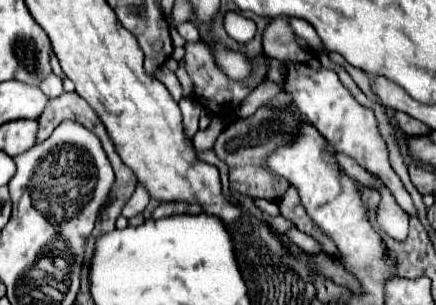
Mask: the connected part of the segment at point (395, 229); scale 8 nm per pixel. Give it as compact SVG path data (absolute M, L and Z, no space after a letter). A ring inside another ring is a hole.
M380 186L382 202L378 204L378 226L382 232L392 236L394 240L404 240L408 234L408 222L410 216L396 204L394 196L386 190L386 186Z

